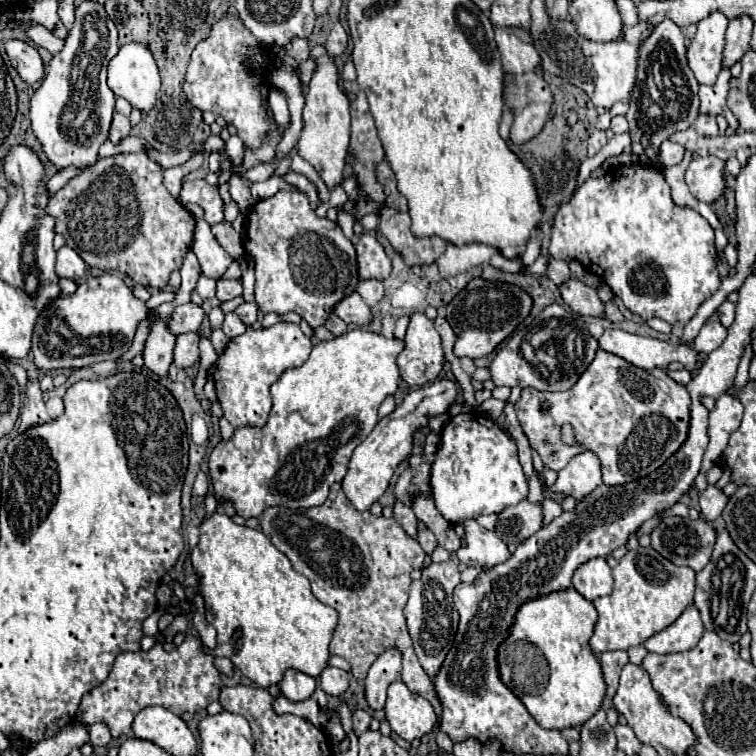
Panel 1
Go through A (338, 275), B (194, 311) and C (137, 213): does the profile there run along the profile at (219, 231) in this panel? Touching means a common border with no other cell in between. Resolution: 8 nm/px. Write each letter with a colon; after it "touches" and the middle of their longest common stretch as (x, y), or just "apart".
A: touches (243, 245)
B: apart
C: apart

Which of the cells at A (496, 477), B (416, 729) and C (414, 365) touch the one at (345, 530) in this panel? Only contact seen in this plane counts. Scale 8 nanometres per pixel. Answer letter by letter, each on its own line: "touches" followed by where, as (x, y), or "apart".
A: apart
B: touches (420, 696)
C: apart

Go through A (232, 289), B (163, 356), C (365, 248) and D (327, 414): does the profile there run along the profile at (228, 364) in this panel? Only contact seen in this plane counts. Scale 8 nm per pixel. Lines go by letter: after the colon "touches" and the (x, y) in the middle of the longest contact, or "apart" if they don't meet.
A: apart
B: apart
C: apart
D: touches (270, 392)

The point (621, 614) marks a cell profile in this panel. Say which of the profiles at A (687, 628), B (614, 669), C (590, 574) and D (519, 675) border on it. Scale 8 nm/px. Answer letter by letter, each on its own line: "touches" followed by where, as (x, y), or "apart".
A: touches (667, 626)
B: touches (611, 650)
C: touches (612, 587)
D: touches (593, 630)

